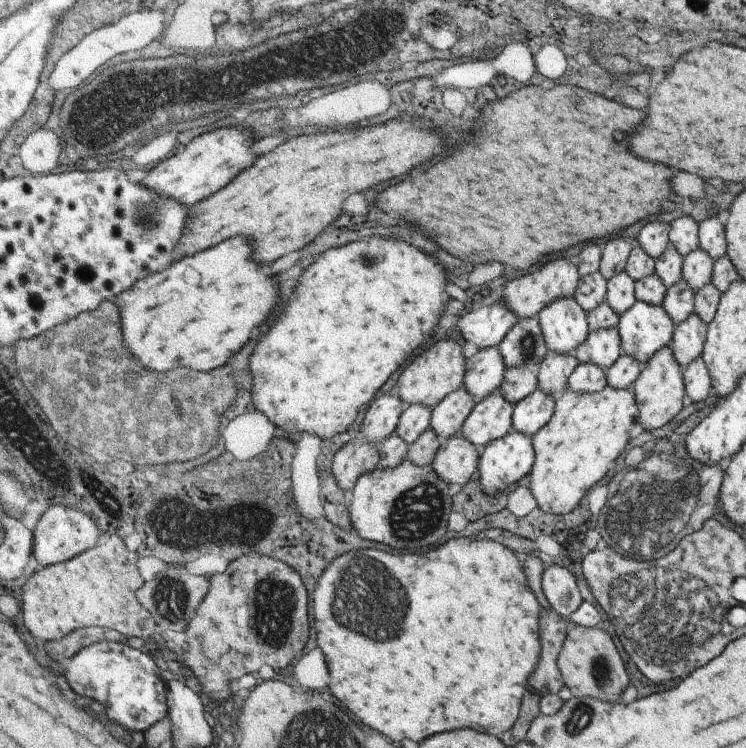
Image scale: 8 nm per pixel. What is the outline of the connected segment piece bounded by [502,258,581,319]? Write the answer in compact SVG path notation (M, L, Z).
M577 259L552 260L552 262L542 265L537 271L510 281L505 288L502 300L506 301L521 319L539 317L540 312L552 302L556 302L560 298L574 298L580 281L581 274Z

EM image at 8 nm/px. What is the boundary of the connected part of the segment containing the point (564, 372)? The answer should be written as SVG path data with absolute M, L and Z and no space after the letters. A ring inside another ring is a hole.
M550 351L541 363L540 386L555 397L571 389L570 378L580 368L581 360L575 354Z

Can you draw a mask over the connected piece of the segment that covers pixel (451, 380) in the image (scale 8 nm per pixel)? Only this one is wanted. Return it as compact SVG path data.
M441 340L426 351L422 351L421 355L418 355L416 360L401 374L398 383L400 396L408 405L421 403L436 408L450 394L465 386L467 372L466 352L461 342Z

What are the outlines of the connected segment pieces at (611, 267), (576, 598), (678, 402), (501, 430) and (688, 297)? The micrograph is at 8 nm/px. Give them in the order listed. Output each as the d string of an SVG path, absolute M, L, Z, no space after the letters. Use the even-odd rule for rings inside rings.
M614 238L602 246L599 271L606 280L614 278L618 272L625 271L627 258L635 244L635 238Z
M568 562L546 568L542 587L552 609L569 621L584 602L578 588L578 579L571 571Z
M671 346L660 348L648 362L643 364L641 373L634 382L632 391L640 403L640 424L644 430L652 432L668 422L672 422L684 408L684 377L683 368L674 360Z
M500 389L478 403L462 434L479 448L505 438L515 429L515 404Z
M682 279L672 288L667 288L661 307L666 310L666 314L670 316L674 326L678 326L678 324L686 322L688 316L695 313L695 292Z

